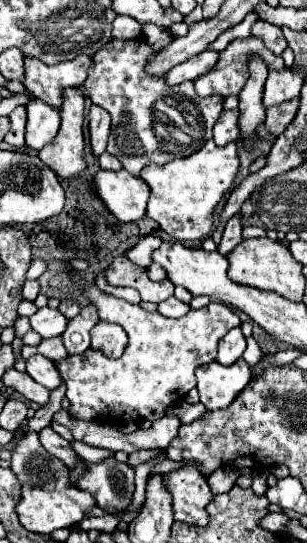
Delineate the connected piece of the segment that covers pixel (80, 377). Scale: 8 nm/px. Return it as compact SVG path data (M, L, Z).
M77 270L61 272L49 280L51 288L59 292L81 292L89 304L97 306L99 320L121 324L129 336L127 350L119 360L111 360L95 350L87 350L79 356L55 362L65 384L67 398L71 402L71 416L97 422L137 422L157 420L165 408L179 404L187 392L195 386L195 368L213 362L217 356L217 342L235 326L241 324L239 316L221 302L211 302L201 310L191 310L187 316L173 320L161 314L141 310L127 300L105 294L95 282L87 282Z

